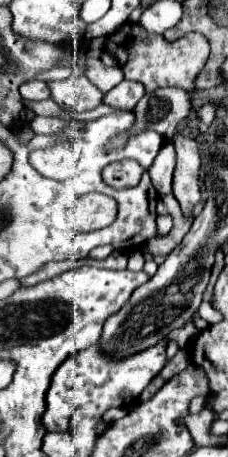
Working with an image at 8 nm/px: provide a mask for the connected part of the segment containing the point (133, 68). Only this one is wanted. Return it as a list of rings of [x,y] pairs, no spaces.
[[[126,22],[118,26],[112,34],[108,34],[104,40],[104,50],[116,56],[124,78],[144,84],[146,92],[154,92],[166,86],[194,92],[196,78],[208,60],[208,40],[204,40],[202,34],[192,32],[174,42],[168,42],[164,36],[156,36],[136,22]]]

